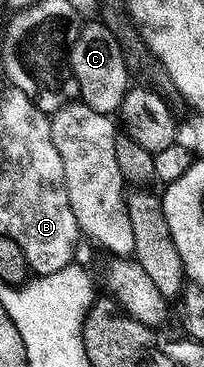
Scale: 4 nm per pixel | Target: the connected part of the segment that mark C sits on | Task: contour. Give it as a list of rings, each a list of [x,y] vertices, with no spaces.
[[[94,20],[80,28],[77,39],[71,45],[71,70],[79,84],[82,104],[93,107],[93,111],[98,113],[115,115],[129,88],[129,70],[113,31],[109,31],[102,20]]]

